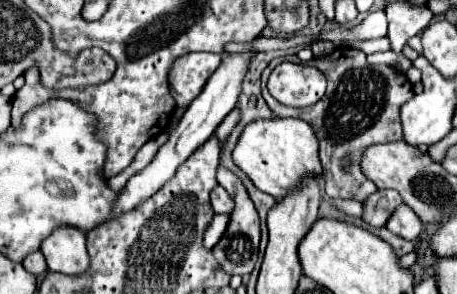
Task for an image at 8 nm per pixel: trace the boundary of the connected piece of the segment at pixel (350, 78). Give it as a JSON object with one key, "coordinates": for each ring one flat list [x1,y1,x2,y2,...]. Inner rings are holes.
{"coordinates":[[340,47,330,55,316,57,310,61,310,65,318,67,324,73,324,77,328,77,326,95,318,103,304,109,286,107,268,93,266,83,262,83,262,95,276,117,298,117,314,129,320,141,320,161,324,167,326,195,364,201,376,191,376,185,368,181,364,173,360,173,362,151,374,143,402,141,400,105,414,97,412,83,402,71,398,71,392,65,368,65,366,53,350,47],[346,155,352,157,352,165,348,171,344,171,340,165,340,159]]}

